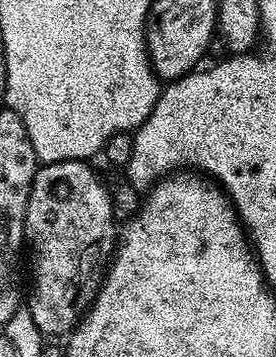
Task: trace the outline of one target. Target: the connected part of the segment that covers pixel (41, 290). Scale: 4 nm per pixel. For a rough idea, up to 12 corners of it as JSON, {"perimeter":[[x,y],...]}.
{"perimeter":[[86,161],[34,176],[28,308],[46,339],[93,307],[120,237]]}

